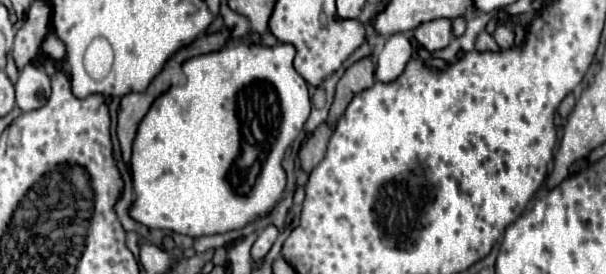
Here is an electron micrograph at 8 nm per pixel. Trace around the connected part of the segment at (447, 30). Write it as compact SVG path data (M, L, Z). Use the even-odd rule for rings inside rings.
M433 19L429 23L421 23L415 29L415 39L429 51L443 49L453 37L451 19Z

